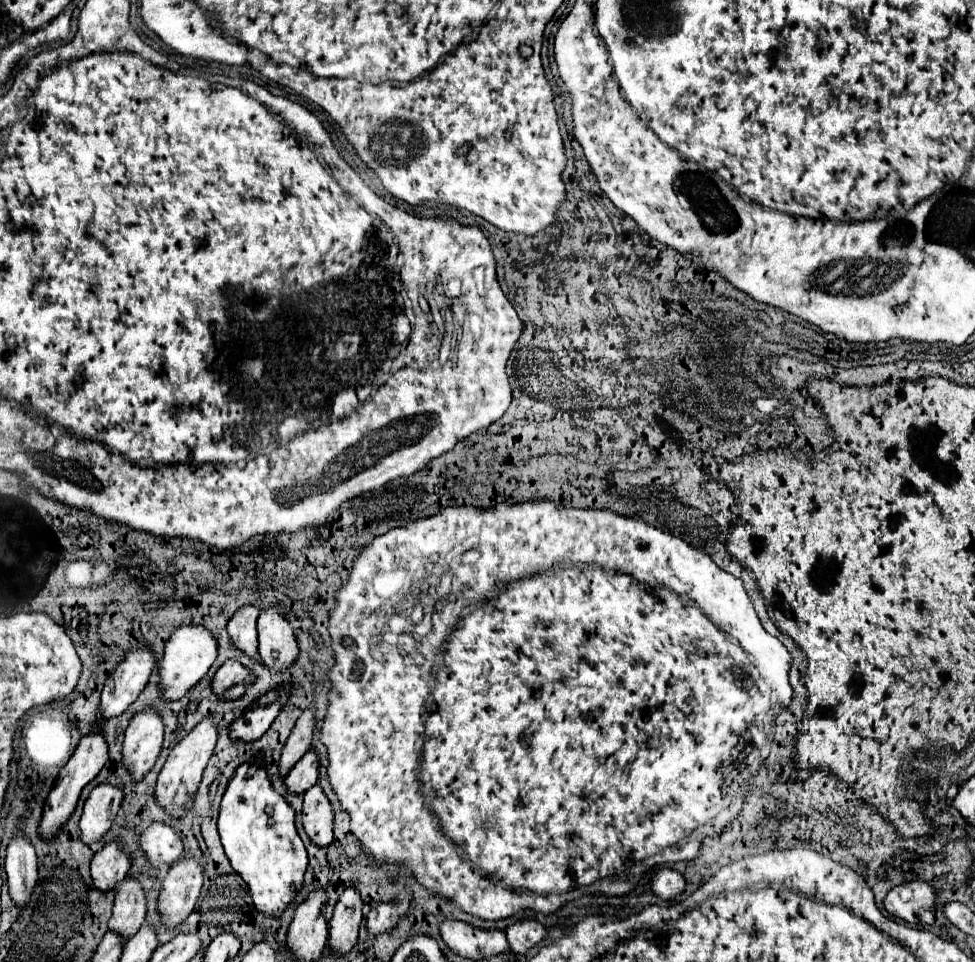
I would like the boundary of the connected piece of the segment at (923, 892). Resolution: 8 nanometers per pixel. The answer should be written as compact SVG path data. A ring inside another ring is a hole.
M916 880L892 888L884 906L888 912L910 924L934 924L936 900L936 888L924 880Z

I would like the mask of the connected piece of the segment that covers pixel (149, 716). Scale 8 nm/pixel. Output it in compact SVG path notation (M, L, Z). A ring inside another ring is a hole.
M146 706L130 720L124 738L122 764L132 772L136 780L142 780L144 774L154 766L162 748L162 740L164 722L152 706Z

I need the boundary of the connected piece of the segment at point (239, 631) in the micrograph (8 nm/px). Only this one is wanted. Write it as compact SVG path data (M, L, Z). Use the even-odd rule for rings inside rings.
M248 604L238 608L228 622L230 640L234 642L236 648L246 652L248 656L254 656L258 652L258 630L256 630L258 614L260 614L260 608L254 604Z

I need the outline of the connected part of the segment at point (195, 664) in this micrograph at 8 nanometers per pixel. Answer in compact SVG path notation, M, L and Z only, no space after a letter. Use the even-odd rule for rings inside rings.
M190 624L190 626L180 626L174 630L172 638L166 644L164 658L160 660L160 688L164 692L166 700L178 700L182 698L200 678L206 676L210 666L214 664L218 654L218 640L214 634L200 624Z

